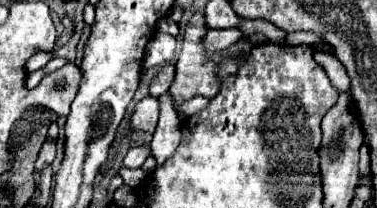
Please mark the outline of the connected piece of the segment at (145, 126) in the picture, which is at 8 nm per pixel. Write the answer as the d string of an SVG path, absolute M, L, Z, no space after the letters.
M154 98L140 100L130 116L130 126L136 130L154 134L156 124L158 124L158 100L154 100Z

